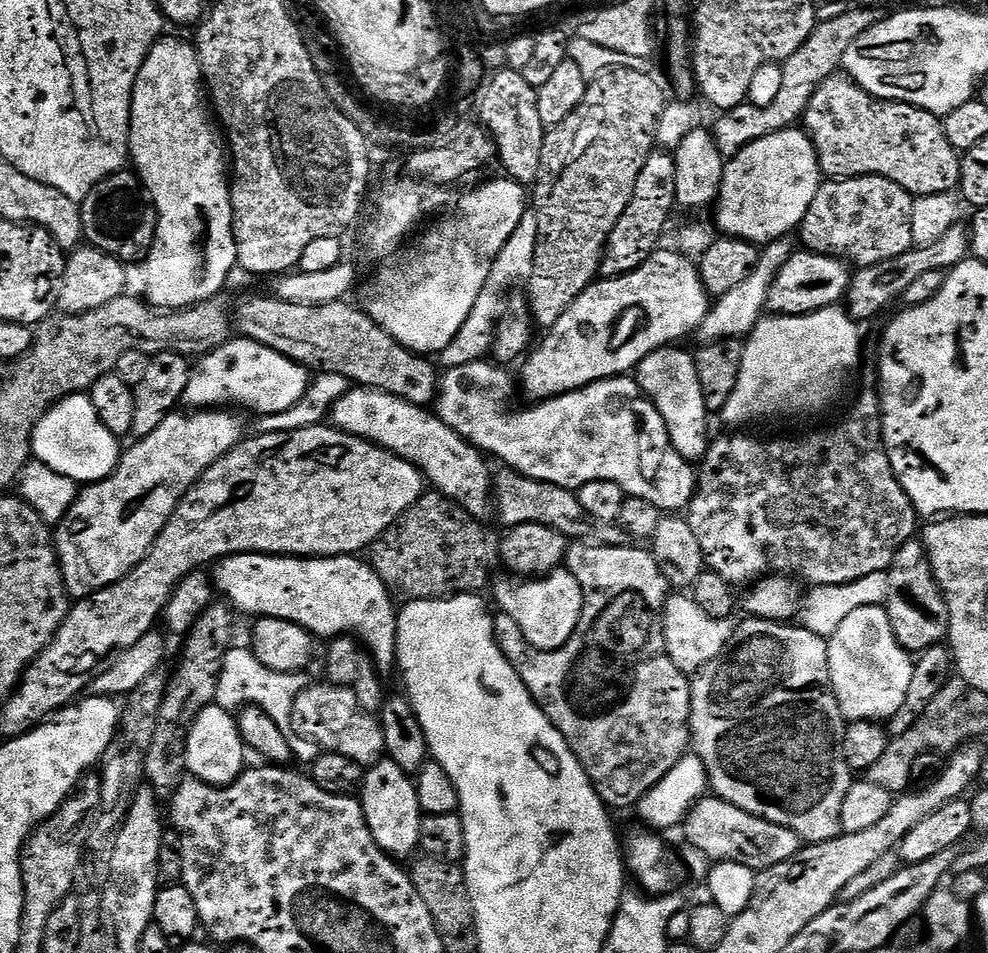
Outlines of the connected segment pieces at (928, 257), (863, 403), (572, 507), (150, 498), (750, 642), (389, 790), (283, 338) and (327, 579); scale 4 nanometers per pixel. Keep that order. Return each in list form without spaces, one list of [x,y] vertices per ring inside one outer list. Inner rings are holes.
[[[958,222],[953,228],[946,230],[946,234],[938,238],[938,242],[930,246],[913,246],[906,254],[898,254],[898,258],[890,258],[881,264],[859,269],[850,280],[846,311],[857,322],[872,320],[875,316],[882,315],[895,300],[902,299],[923,276],[928,276],[931,272],[947,273],[969,259],[971,251],[971,231]]]
[[[876,390],[862,393],[857,398],[856,405],[845,414],[841,424],[836,424],[833,428],[824,428],[821,432],[808,432],[805,436],[796,437],[780,436],[777,440],[759,440],[756,436],[720,436],[717,440],[715,437],[709,443],[708,452],[699,465],[696,493],[687,506],[686,519],[704,551],[707,567],[728,580],[732,586],[744,583],[747,585],[769,573],[787,574],[793,578],[799,578],[805,585],[807,585],[806,583],[810,584],[809,586],[829,588],[835,584],[849,584],[858,578],[866,578],[866,574],[887,572],[892,567],[898,552],[902,550],[902,546],[913,539],[918,532],[916,507],[910,502],[906,490],[902,490],[902,486],[890,466],[890,458],[884,445],[880,394]]]
[[[504,470],[501,476],[495,477],[494,508],[498,513],[498,520],[500,516],[501,522],[508,528],[523,524],[541,524],[558,530],[572,542],[622,544],[626,540],[626,533],[619,523],[607,524],[605,520],[594,518],[594,514],[588,514],[582,502],[578,502],[573,489],[535,480],[521,472]]]
[[[177,410],[173,412],[171,416],[167,416],[167,418],[164,419],[162,426],[158,426],[158,430],[154,430],[154,434],[139,437],[139,439],[135,441],[136,445],[134,445],[133,448],[125,447],[119,464],[117,464],[115,470],[112,471],[107,478],[100,480],[97,484],[87,485],[87,487],[77,495],[76,501],[73,502],[72,508],[69,510],[67,516],[65,516],[59,524],[55,525],[54,528],[56,555],[60,557],[60,569],[64,575],[64,585],[68,587],[69,597],[91,598],[98,590],[102,590],[106,586],[118,582],[126,574],[133,572],[133,570],[144,561],[146,554],[152,549],[152,543],[156,541],[158,534],[166,526],[166,522],[170,522],[170,514],[174,514],[178,502],[192,489],[193,484],[196,483],[196,479],[198,479],[219,456],[224,456],[245,439],[244,420],[239,414],[241,415],[241,413],[236,410]]]
[[[744,618],[741,624],[735,625],[730,647],[724,655],[717,656],[715,660],[704,665],[699,672],[695,673],[691,685],[691,747],[694,749],[695,755],[699,756],[702,763],[708,767],[711,791],[721,800],[730,802],[750,814],[761,816],[762,819],[769,820],[771,824],[794,830],[805,843],[821,844],[823,841],[830,841],[841,835],[842,802],[846,802],[846,794],[854,783],[854,771],[848,764],[847,756],[844,753],[844,736],[847,734],[849,725],[845,721],[838,698],[832,689],[832,679],[828,669],[827,639],[792,622]]]
[[[385,758],[365,771],[363,792],[364,817],[370,826],[370,834],[374,842],[378,842],[381,850],[393,858],[408,856],[412,851],[417,851],[420,848],[420,827],[424,816],[413,777],[404,772],[402,766]]]
[[[252,296],[236,313],[238,332],[241,337],[278,350],[278,354],[303,368],[340,374],[361,389],[373,388],[376,394],[394,394],[411,404],[431,405],[437,399],[442,381],[441,373],[436,373],[437,365],[432,365],[427,355],[402,347],[368,317],[363,307],[355,308],[348,303],[335,300],[332,304],[295,304]]]
[[[247,552],[219,561],[214,568],[214,584],[237,613],[245,612],[251,618],[282,618],[302,626],[316,638],[351,634],[381,669],[393,667],[398,604],[371,563],[360,559],[364,558],[356,554],[305,558]]]

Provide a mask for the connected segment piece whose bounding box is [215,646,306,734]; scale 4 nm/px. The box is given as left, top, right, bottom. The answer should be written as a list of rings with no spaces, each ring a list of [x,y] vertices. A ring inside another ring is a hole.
[[[229,647],[222,662],[222,674],[218,678],[218,690],[215,703],[229,710],[243,710],[249,706],[259,708],[274,722],[284,733],[292,732],[292,711],[294,702],[300,697],[306,687],[305,678],[299,672],[275,672],[266,666],[252,651],[251,647]]]

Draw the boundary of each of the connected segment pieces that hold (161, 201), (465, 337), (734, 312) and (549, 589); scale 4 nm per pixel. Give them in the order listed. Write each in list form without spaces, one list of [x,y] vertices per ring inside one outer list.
[[[167,36],[160,38],[165,40],[157,39],[153,43],[134,82],[128,150],[131,167],[156,206],[156,245],[146,261],[149,270],[146,300],[154,308],[175,310],[219,297],[228,275],[237,271],[238,261],[232,229],[232,189],[226,140],[214,119],[195,47],[189,41],[187,44]]]
[[[525,211],[522,222],[518,222],[518,230],[510,234],[506,246],[498,254],[496,261],[492,263],[490,274],[486,278],[486,286],[482,294],[478,294],[478,302],[474,302],[474,310],[470,310],[470,318],[462,322],[462,330],[454,334],[454,342],[446,346],[438,353],[438,360],[445,369],[466,366],[475,360],[483,360],[492,351],[492,340],[496,338],[496,326],[500,322],[502,315],[502,296],[500,291],[512,280],[512,272],[516,276],[525,275],[526,266],[531,266],[534,262],[534,254],[538,246],[538,218],[535,211]]]
[[[788,236],[782,239],[773,240],[771,243],[765,245],[761,249],[758,266],[756,266],[755,270],[751,272],[751,276],[746,278],[746,280],[743,281],[741,285],[734,286],[732,290],[720,296],[711,305],[706,318],[703,319],[696,331],[696,338],[699,338],[699,343],[705,344],[727,339],[740,340],[744,337],[747,337],[748,335],[751,335],[753,329],[757,327],[765,315],[768,305],[769,290],[772,288],[773,282],[776,281],[777,271],[785,265],[785,262],[788,261],[796,251],[796,245],[794,245],[791,240],[792,238]]]
[[[564,571],[549,572],[543,578],[528,578],[523,582],[504,580],[500,585],[495,585],[496,600],[504,607],[501,609],[512,616],[514,622],[518,622],[525,638],[543,652],[561,648],[581,627],[586,612],[585,585],[571,571]]]

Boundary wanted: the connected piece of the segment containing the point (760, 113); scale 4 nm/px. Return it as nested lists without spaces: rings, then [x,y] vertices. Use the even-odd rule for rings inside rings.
[[[859,6],[849,7],[838,18],[820,20],[816,29],[790,56],[783,61],[780,72],[780,89],[776,92],[776,97],[769,104],[752,104],[745,102],[734,106],[729,112],[720,112],[717,115],[714,135],[718,150],[726,158],[737,156],[746,146],[750,146],[758,138],[766,138],[770,134],[778,134],[787,128],[797,127],[803,121],[806,110],[814,98],[818,89],[831,76],[837,75],[844,67],[846,50],[866,34],[879,20],[883,20],[886,15],[882,8],[861,8]]]

